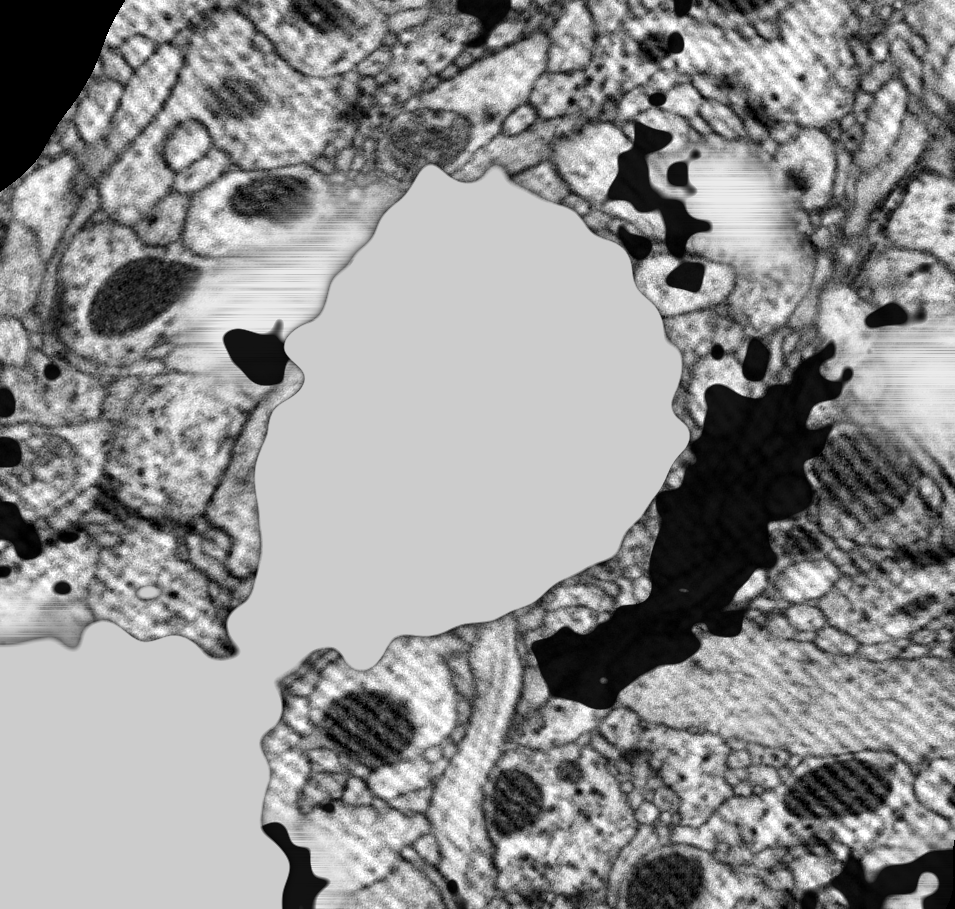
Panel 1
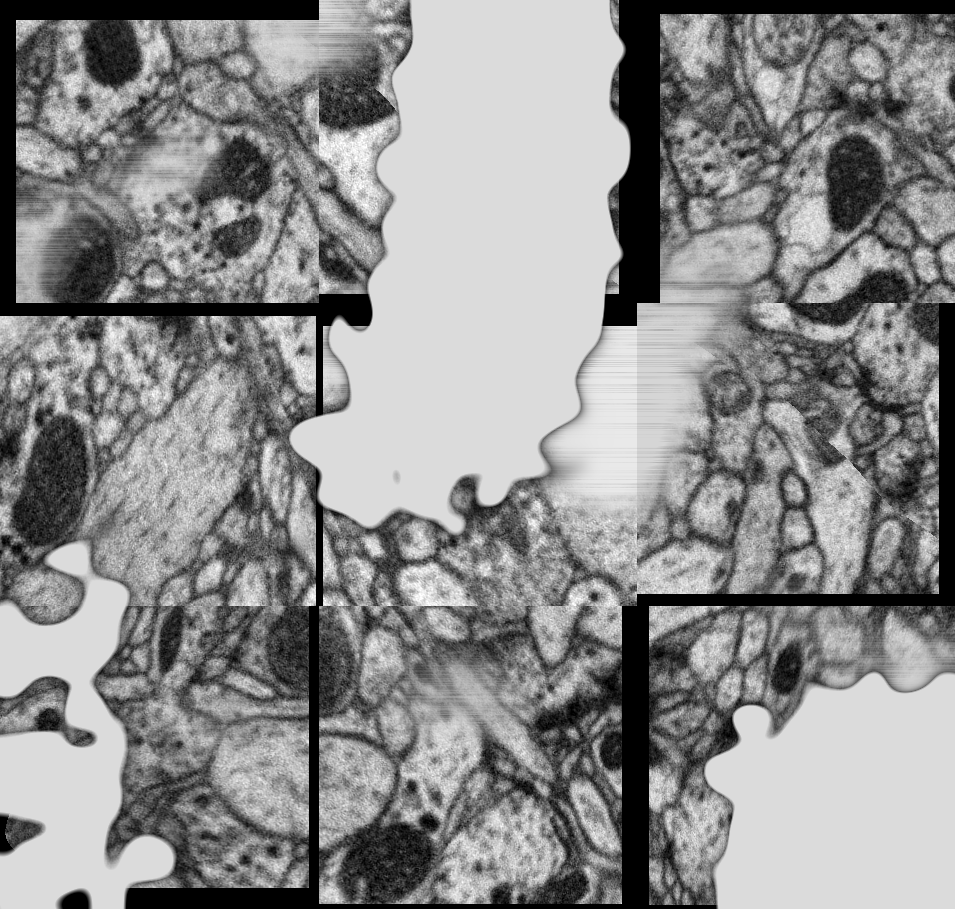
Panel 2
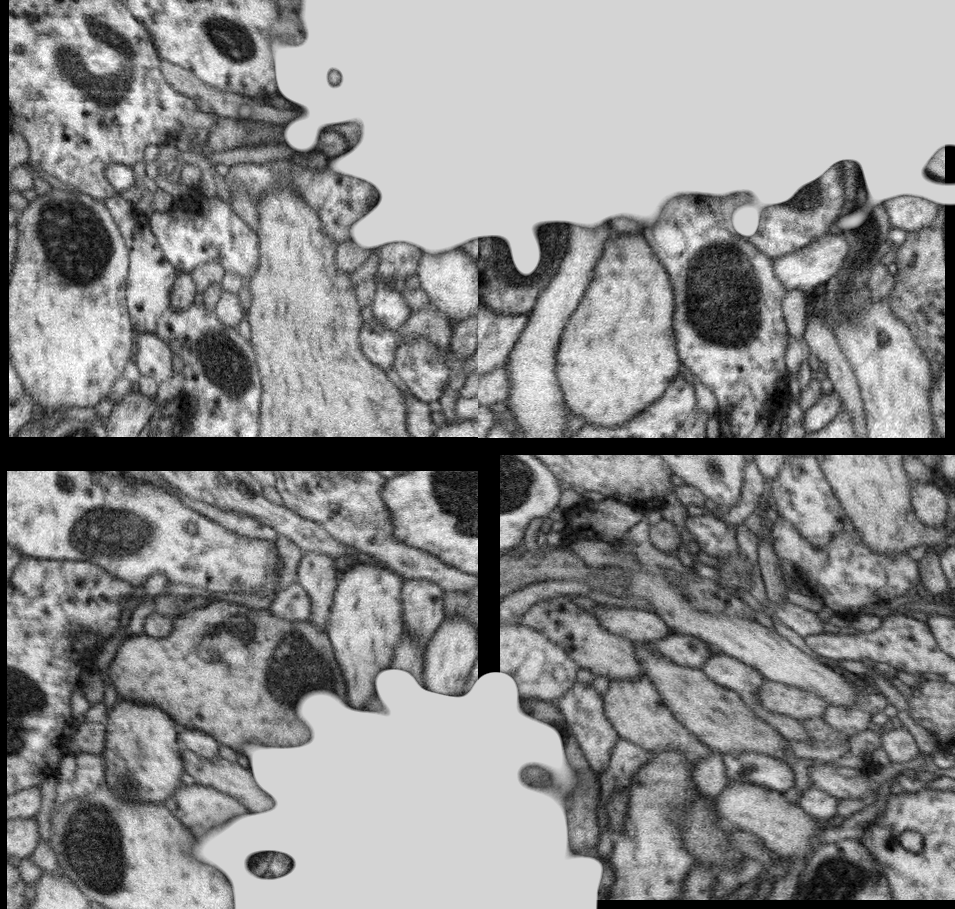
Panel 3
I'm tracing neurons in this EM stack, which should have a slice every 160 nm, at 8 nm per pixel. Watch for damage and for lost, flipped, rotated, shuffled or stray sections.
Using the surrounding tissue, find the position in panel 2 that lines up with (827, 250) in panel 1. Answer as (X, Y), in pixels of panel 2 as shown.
(541, 742)

